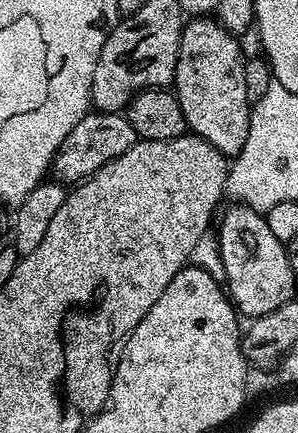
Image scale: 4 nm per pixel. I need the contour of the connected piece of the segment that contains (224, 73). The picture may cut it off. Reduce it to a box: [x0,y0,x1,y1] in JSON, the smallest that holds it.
[172,19,251,158]

